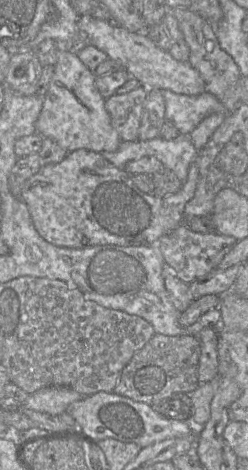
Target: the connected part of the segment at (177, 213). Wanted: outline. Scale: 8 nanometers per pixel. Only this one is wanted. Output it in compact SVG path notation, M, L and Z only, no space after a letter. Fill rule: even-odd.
M78 149L68 152L59 163L41 166L39 171L23 184L21 197L29 210L35 229L52 245L77 249L95 245L155 245L162 236L183 222L185 205L195 194L198 178L195 159L181 188L173 194L159 197L139 190L124 169L115 167L100 153Z

